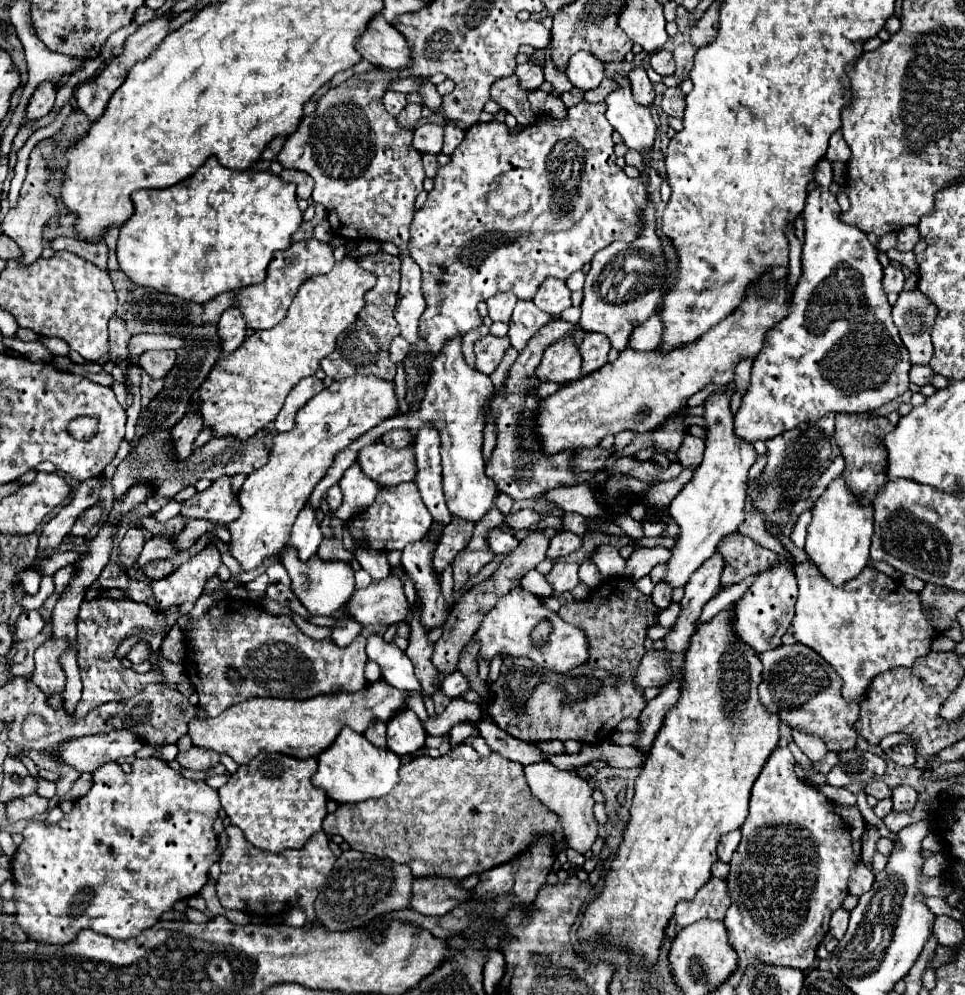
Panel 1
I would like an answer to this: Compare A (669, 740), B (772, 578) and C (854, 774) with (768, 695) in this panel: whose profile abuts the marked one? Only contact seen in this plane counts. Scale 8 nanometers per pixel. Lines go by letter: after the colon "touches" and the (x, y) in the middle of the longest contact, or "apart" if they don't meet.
A: touches (758, 691)
B: touches (771, 649)
C: touches (846, 750)

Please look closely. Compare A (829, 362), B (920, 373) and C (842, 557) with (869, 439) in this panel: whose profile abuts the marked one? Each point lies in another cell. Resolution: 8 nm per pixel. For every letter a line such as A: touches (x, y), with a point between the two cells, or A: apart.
A: touches (853, 412)
B: apart
C: touches (853, 493)

